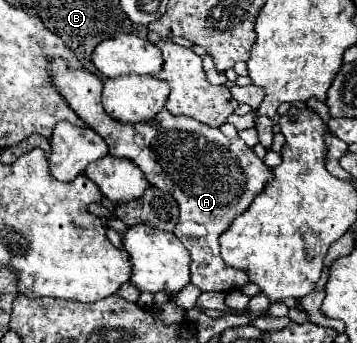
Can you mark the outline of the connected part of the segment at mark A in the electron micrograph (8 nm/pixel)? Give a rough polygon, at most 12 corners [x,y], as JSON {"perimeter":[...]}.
{"perimeter":[[48,59],[74,113],[174,195],[192,285],[248,283],[218,237],[274,179],[238,137],[166,109],[118,123],[102,79]]}

